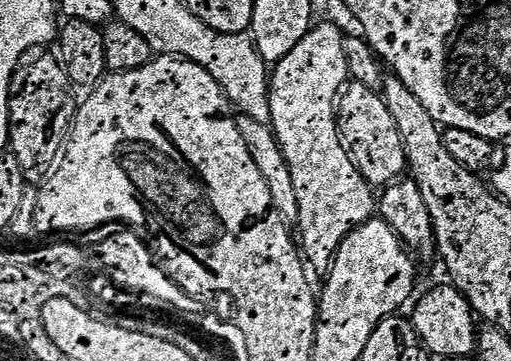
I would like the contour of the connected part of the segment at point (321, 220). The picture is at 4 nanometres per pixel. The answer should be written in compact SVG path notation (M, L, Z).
M332 23L313 26L308 35L273 66L270 74L269 122L277 141L282 145L286 162L292 171L292 184L296 187L296 224L302 231L300 249L309 268L319 269L322 275L326 275L334 264L340 243L344 243L351 231L371 220L376 213L375 190L352 163L348 151L342 145L342 137L338 134L337 102L350 77L345 60L345 36Z

